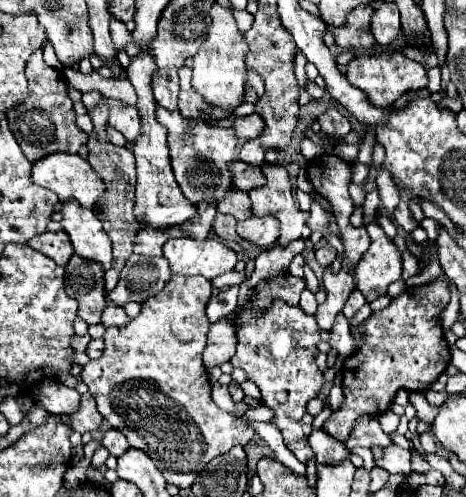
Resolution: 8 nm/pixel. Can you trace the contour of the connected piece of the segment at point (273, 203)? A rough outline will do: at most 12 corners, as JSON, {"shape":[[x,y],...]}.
{"shape":[[263,164],[267,184],[249,192],[253,214],[281,222],[281,248],[309,238],[285,168]]}

